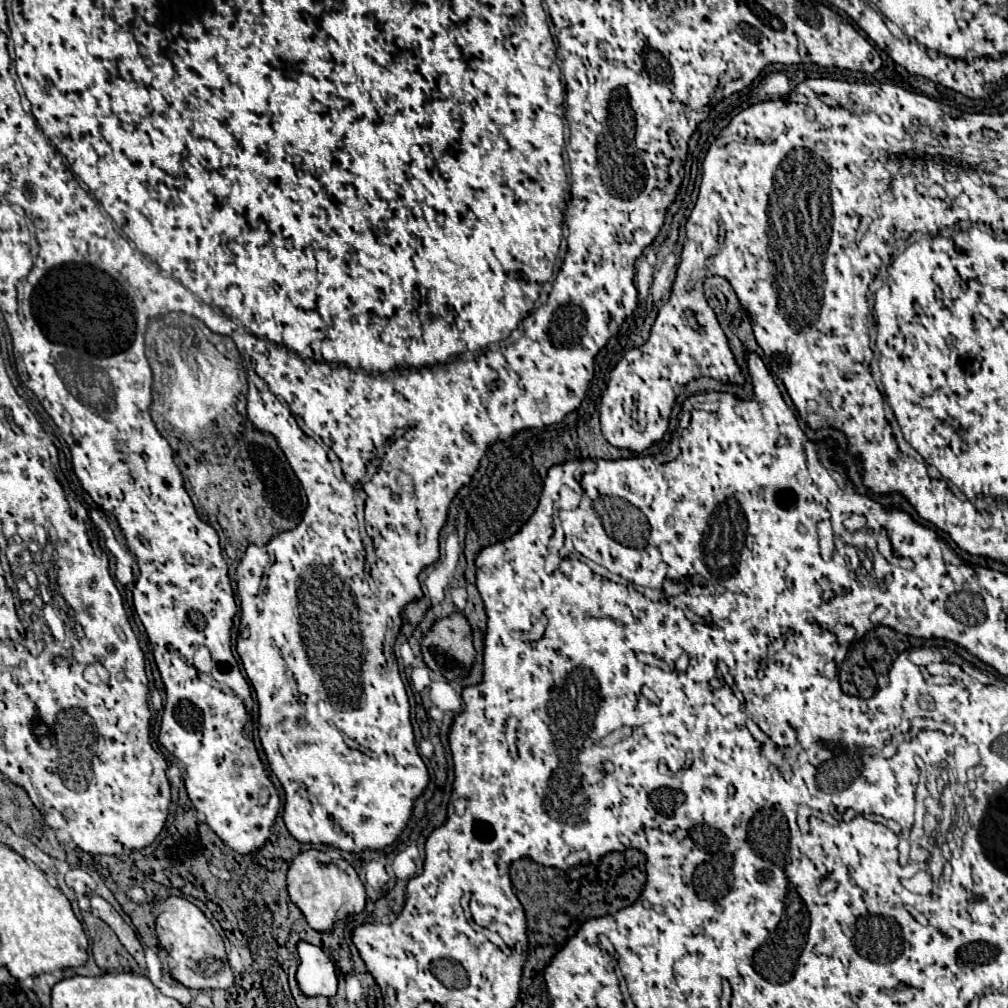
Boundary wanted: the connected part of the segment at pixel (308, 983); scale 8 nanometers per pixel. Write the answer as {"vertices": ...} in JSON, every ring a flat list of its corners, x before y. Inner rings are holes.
{"vertices":[[298,941,296,981,306,997,334,997,338,989,336,967,330,955,312,943]]}

